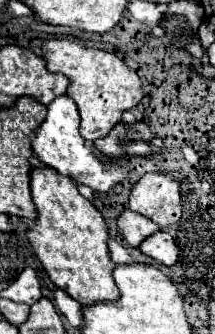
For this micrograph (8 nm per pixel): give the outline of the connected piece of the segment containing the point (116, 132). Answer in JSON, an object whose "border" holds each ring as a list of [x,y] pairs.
{"border":[[[122,121],[114,125],[106,137],[96,139],[94,145],[102,155],[110,159],[152,157],[152,139],[154,131],[146,121],[136,121],[136,123]]]}

